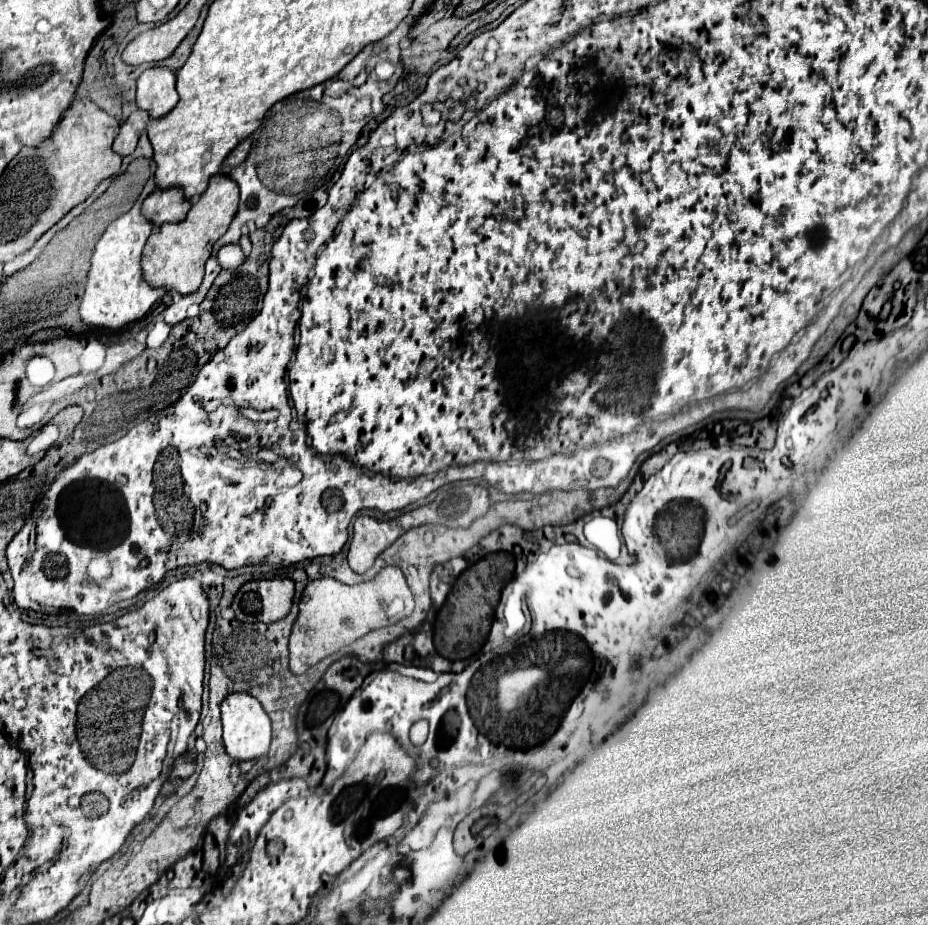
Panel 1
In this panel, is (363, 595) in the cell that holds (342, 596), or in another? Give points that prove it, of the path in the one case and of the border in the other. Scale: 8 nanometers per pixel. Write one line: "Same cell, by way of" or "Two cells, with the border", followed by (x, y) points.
Same cell, by way of (352, 594)

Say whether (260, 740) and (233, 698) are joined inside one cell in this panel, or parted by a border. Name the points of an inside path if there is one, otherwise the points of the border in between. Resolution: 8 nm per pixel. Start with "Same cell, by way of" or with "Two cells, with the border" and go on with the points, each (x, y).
Same cell, by way of (251, 719)

